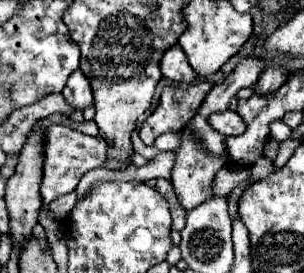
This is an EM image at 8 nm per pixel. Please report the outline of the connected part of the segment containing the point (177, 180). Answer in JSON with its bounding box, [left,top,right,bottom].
[171,126,223,210]

